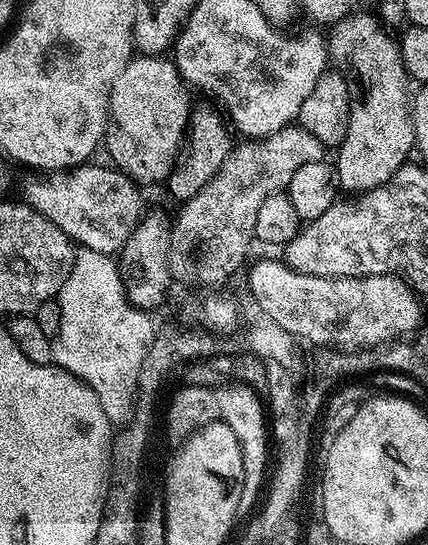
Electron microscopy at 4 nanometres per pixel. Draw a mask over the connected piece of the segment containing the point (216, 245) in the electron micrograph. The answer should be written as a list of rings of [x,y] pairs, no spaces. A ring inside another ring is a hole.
[[[296,123],[274,131],[269,137],[243,143],[233,148],[214,179],[194,199],[179,206],[180,226],[171,230],[168,241],[173,245],[173,269],[186,281],[220,280],[224,274],[232,274],[232,268],[241,268],[248,248],[254,245],[262,202],[271,193],[285,192],[298,167],[326,157],[326,146]]]

